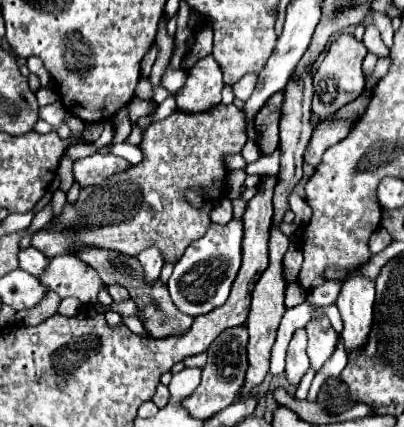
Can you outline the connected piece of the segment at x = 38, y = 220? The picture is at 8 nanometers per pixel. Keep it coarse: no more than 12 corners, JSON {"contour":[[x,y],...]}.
{"contour":[[48,203],[34,216],[20,249],[31,246],[32,237],[52,220]]}

